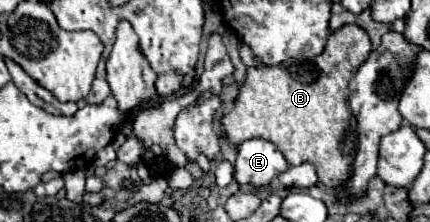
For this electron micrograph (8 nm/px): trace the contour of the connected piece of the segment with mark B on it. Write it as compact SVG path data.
M344 25L340 31L330 33L322 55L310 61L286 61L278 67L248 67L248 79L240 87L234 109L222 117L226 137L230 143L240 145L248 139L266 139L274 143L290 165L312 163L318 173L318 181L326 187L340 187L352 177L352 163L358 151L356 119L348 107L348 83L358 67L368 59L372 51L370 37L358 25Z

